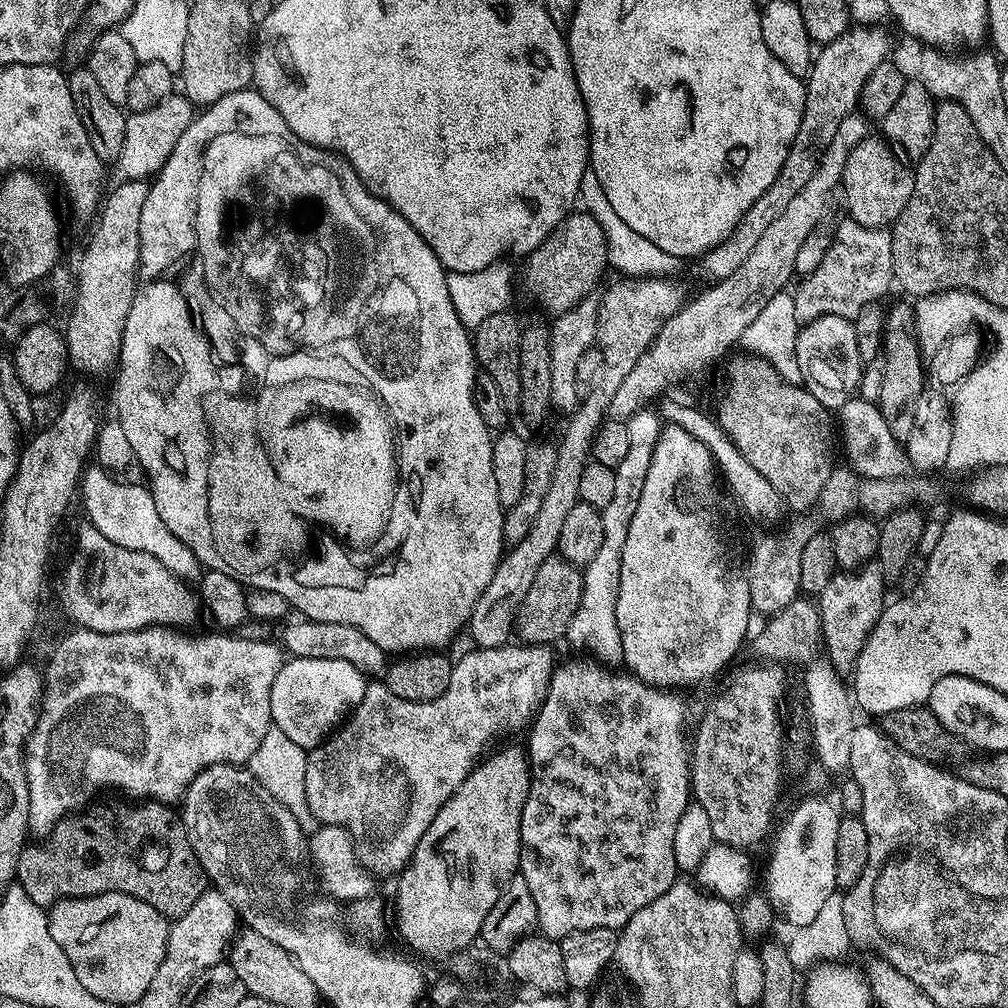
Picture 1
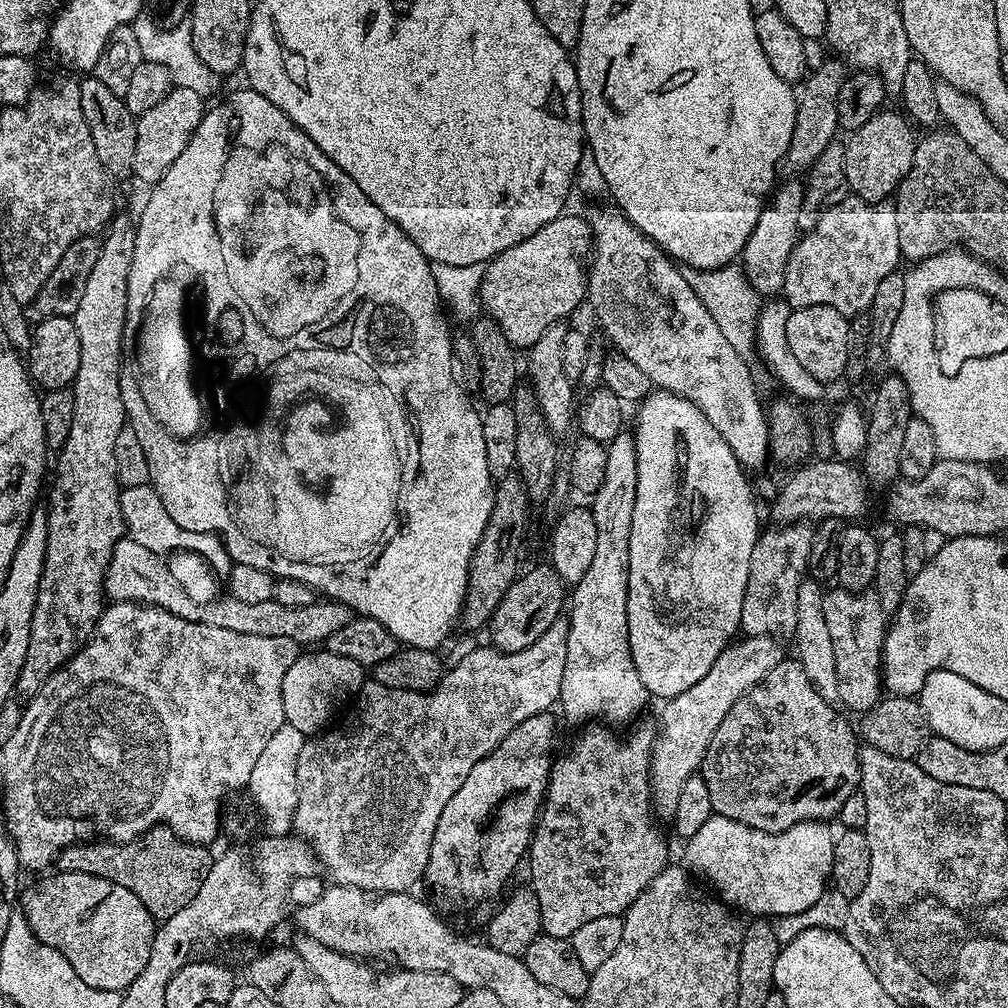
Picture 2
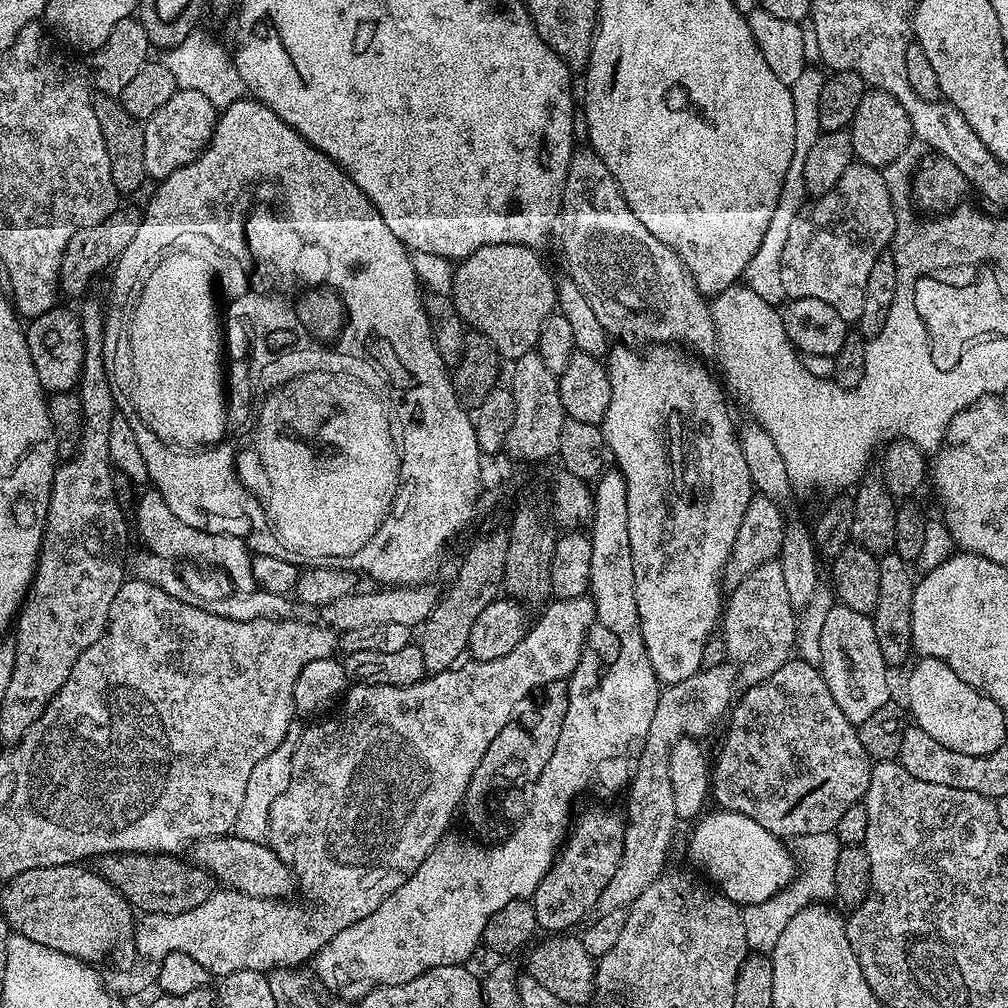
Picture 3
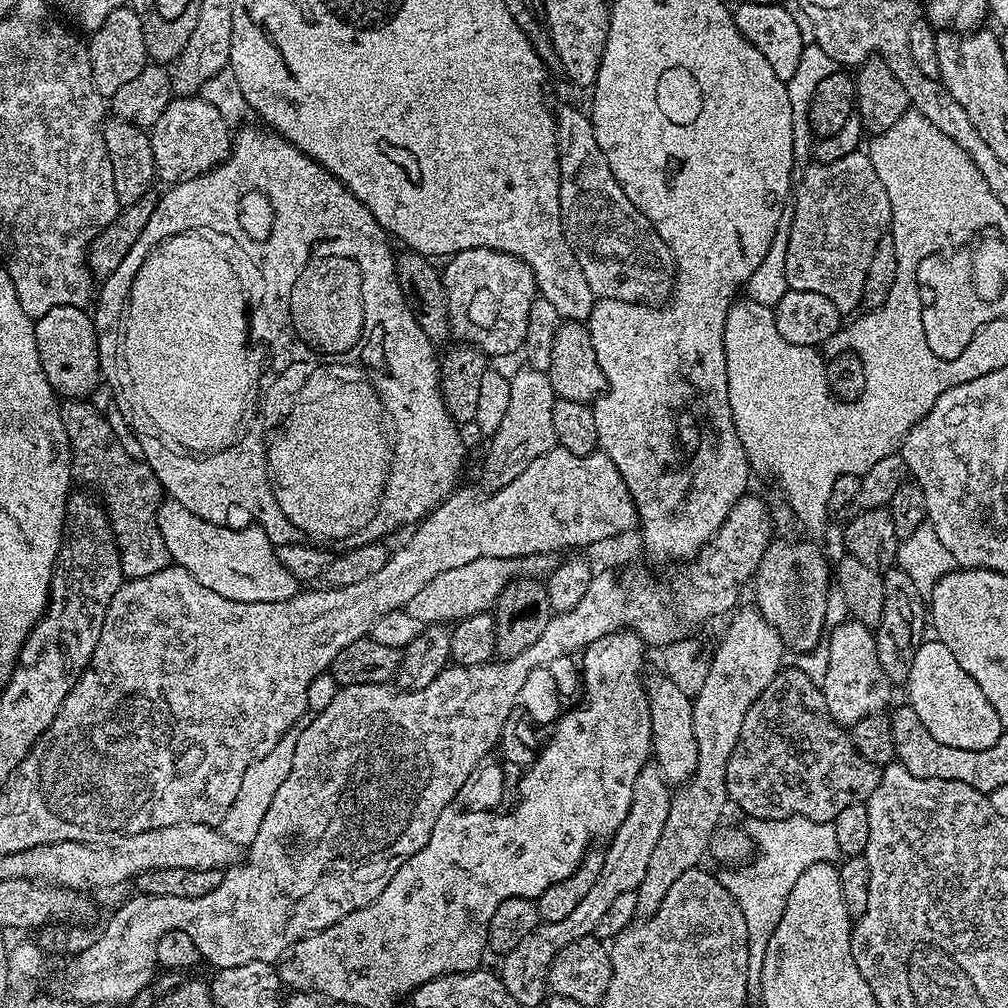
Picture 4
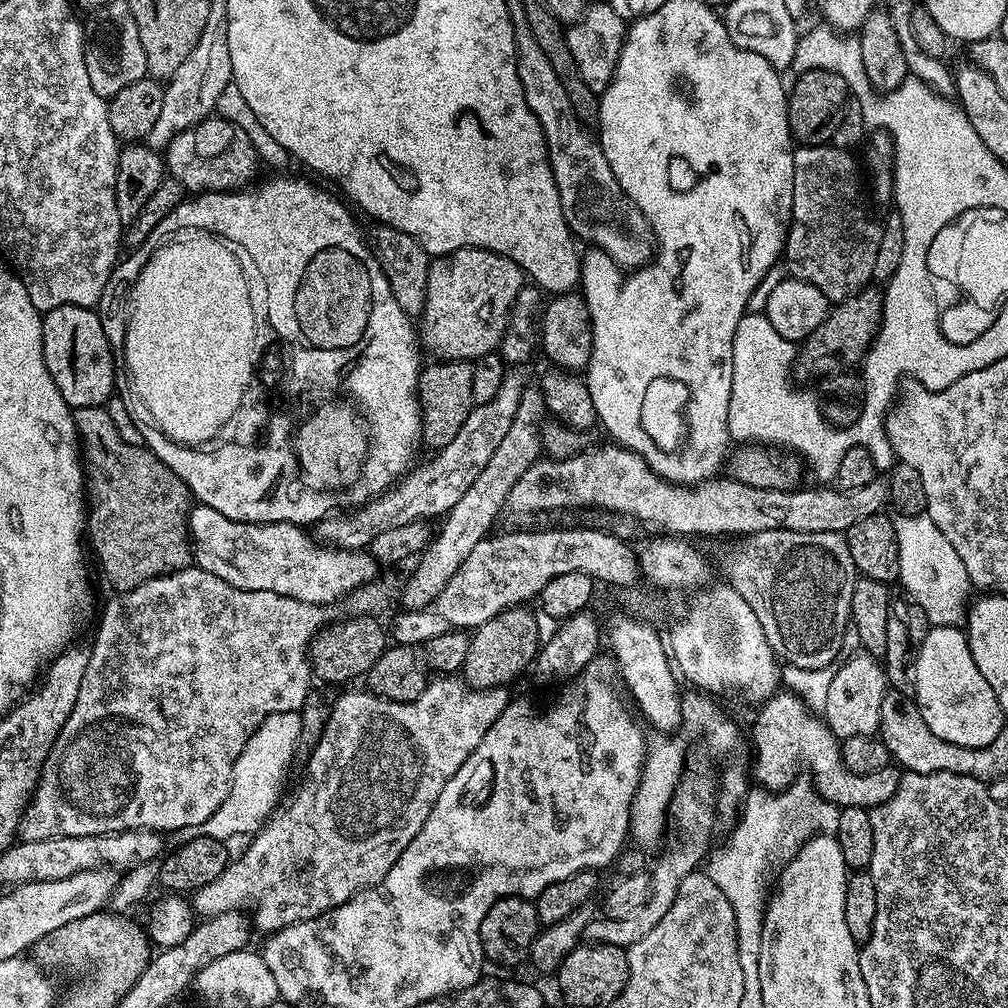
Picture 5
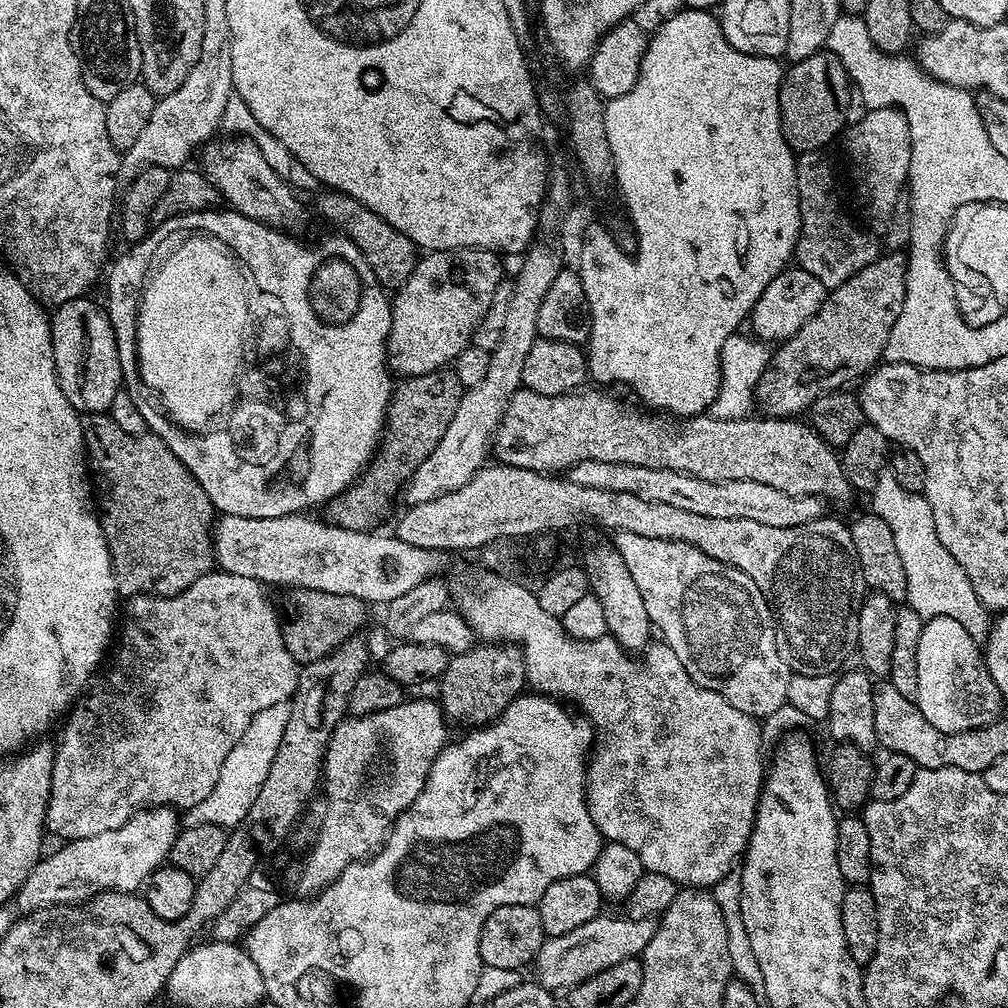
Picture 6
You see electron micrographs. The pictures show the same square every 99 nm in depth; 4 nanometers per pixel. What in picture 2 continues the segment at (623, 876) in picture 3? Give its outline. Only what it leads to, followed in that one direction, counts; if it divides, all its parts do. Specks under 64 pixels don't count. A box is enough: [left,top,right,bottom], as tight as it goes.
[650,636,786,818]

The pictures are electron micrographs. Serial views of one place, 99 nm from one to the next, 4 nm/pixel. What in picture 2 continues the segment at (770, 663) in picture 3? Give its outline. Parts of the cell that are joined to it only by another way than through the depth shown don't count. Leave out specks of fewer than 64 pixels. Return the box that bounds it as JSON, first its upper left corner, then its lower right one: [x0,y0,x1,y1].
[740,522,813,636]

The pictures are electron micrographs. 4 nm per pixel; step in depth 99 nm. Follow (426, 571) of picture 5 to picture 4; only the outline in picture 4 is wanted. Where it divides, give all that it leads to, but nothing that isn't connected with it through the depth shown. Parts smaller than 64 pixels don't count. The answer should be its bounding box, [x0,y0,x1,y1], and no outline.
[484,366,557,490]

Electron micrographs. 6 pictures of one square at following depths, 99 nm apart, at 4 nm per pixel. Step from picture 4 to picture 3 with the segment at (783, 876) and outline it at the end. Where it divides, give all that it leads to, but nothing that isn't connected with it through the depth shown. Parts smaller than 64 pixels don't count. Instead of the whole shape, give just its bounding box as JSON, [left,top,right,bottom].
[743,831,841,954]

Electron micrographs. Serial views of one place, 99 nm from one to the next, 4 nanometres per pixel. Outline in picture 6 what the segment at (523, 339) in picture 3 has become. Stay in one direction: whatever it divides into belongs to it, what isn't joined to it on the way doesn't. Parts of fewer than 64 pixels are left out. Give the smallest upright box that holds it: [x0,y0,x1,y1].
[386,248,505,377]

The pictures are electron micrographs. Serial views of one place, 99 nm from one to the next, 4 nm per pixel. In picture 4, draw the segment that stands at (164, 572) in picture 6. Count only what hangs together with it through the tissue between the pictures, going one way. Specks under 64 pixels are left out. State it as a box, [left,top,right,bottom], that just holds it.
[60,399,172,580]

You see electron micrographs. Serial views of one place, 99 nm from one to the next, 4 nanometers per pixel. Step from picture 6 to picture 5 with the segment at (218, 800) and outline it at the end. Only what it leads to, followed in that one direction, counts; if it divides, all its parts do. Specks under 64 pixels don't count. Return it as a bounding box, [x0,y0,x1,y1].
[198,712,300,842]

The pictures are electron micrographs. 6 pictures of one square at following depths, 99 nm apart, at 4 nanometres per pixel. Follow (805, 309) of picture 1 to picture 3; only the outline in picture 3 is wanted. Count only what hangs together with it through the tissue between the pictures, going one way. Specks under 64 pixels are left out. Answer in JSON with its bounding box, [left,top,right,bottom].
[781,162,896,322]

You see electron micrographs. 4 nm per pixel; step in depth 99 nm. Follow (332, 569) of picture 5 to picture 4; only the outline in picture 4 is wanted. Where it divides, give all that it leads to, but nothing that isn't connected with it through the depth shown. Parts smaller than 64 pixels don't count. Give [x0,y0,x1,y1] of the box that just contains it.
[155,498,298,602]

